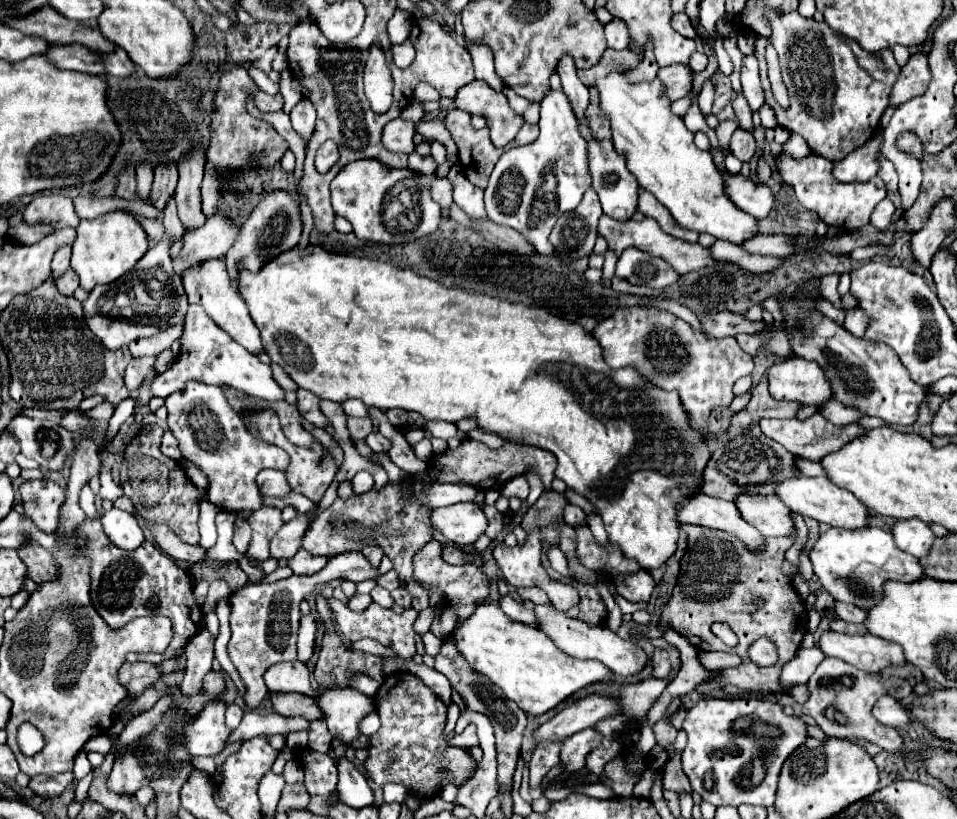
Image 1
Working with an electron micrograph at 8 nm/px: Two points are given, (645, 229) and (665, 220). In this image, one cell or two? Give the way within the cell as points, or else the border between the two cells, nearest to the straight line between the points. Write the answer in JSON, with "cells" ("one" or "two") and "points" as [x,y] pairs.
{"cells":"two","points":[[646,217],[650,217],[658,222],[659,227],[666,234],[686,242],[697,243]]}

